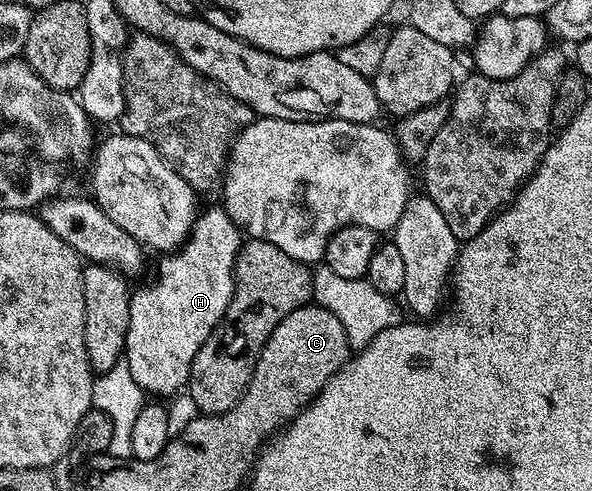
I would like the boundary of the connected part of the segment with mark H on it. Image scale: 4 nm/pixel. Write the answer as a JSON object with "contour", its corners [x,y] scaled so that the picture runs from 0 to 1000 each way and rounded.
{"contour":[[[378,424],[367,428],[341,426],[333,438],[333,454],[326,460],[319,483],[297,513],[285,513],[265,542],[265,560],[258,574],[247,578],[240,591],[226,589],[218,609],[221,652],[215,668],[215,692],[208,735],[221,749],[221,766],[228,766],[228,782],[243,794],[247,804],[297,804],[314,792],[323,758],[323,741],[343,709],[350,684],[377,652],[383,635],[383,619],[390,619],[394,601],[394,548],[400,536],[400,517],[407,511],[410,470],[394,452]]]}

